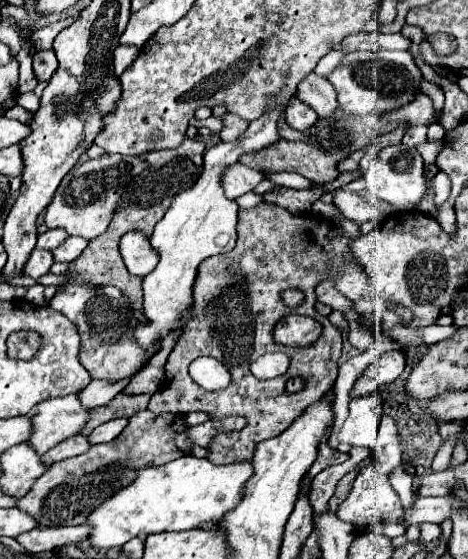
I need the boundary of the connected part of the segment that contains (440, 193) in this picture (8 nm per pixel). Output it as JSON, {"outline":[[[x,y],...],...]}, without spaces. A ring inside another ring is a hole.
{"outline":[[[437,174],[431,180],[431,184],[433,184],[433,190],[431,190],[433,192],[433,202],[441,204],[449,196],[449,178],[445,174]]]}

